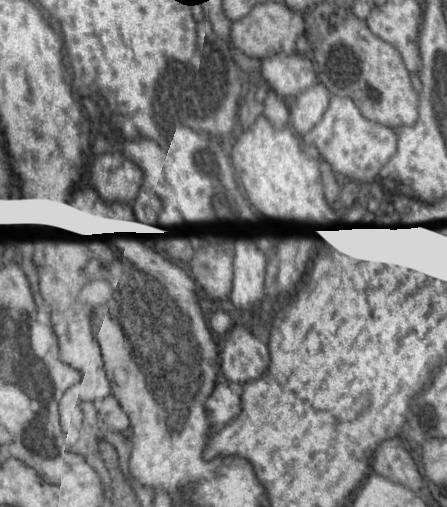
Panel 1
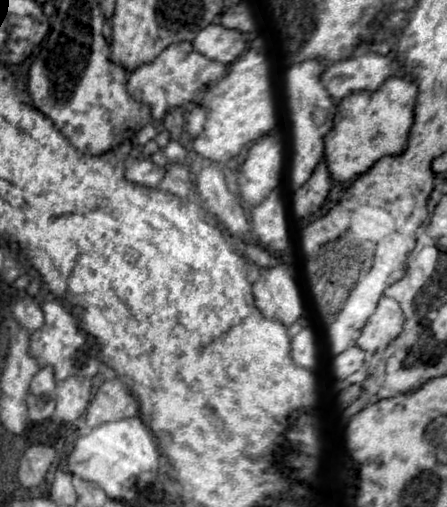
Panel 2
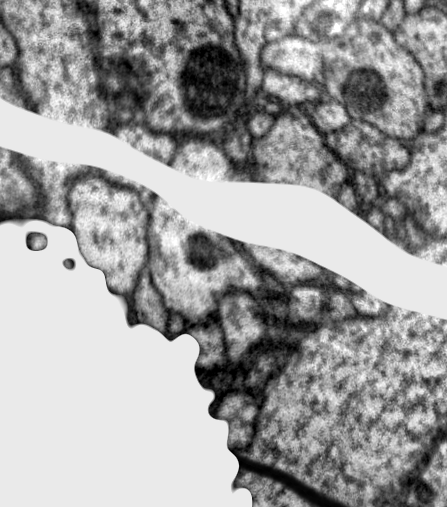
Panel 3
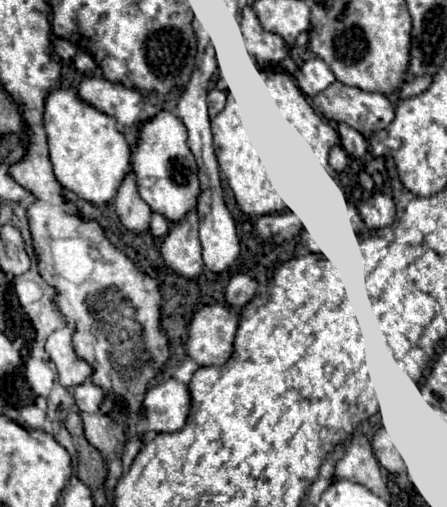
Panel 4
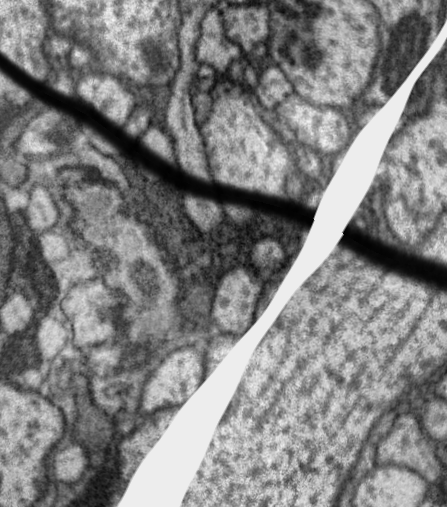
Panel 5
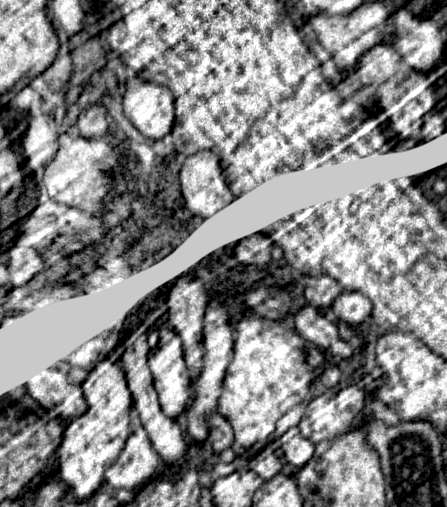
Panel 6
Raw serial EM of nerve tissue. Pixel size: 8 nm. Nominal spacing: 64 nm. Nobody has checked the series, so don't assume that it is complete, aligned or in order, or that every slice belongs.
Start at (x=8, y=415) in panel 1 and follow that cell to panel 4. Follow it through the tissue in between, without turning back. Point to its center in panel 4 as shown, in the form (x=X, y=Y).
(x=1, y=357)

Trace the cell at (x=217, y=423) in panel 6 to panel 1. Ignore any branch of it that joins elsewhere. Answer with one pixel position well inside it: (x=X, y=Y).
(x=247, y=114)

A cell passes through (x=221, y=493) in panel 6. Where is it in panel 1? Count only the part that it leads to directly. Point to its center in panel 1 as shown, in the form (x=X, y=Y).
(x=285, y=75)

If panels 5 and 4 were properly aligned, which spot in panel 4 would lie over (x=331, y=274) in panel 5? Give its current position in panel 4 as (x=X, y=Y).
(x=293, y=300)

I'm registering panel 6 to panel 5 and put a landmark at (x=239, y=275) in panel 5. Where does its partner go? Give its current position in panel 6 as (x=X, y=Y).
(x=203, y=206)

